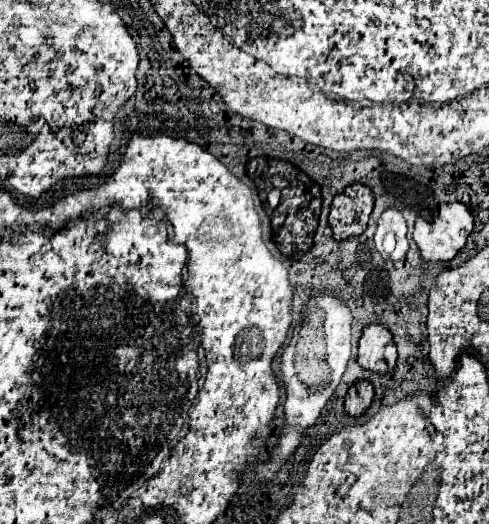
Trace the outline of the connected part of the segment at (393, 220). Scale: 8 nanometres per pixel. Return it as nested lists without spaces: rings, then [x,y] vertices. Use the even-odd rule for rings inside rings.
[[[387,208],[381,218],[379,218],[379,224],[377,224],[377,232],[375,232],[375,246],[379,250],[379,254],[387,260],[401,260],[409,248],[407,244],[407,226],[405,226],[405,218],[395,210],[395,208]],[[387,230],[393,230],[397,234],[397,246],[393,250],[393,254],[387,254],[383,250],[383,236]]]

